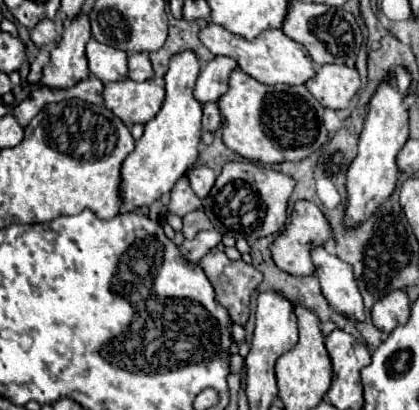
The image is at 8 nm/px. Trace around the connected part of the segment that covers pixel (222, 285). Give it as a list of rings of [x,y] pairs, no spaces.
[[[211,249],[199,265],[215,287],[217,301],[227,307],[233,321],[245,323],[249,317],[249,299],[263,275],[243,261],[229,261],[219,249]]]

